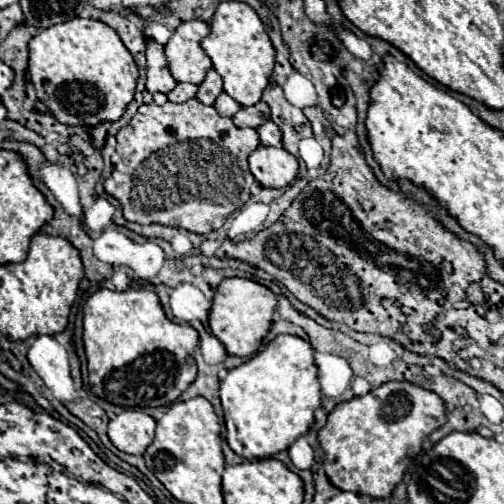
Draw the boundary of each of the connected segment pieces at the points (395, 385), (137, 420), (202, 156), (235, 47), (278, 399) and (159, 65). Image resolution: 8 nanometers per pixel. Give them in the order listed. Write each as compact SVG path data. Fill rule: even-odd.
M390 381L384 383L362 397L340 403L330 415L328 423L318 431L318 443L324 451L324 471L330 483L342 491L352 491L358 495L368 495L372 499L388 499L394 487L402 481L408 465L420 453L422 441L438 427L446 423L444 401L418 385L408 381Z
M126 409L108 423L112 445L130 455L142 455L152 443L156 421L142 409Z
M196 99L180 105L170 101L162 107L156 103L142 105L132 121L118 131L116 139L120 161L114 165L112 175L104 181L104 189L108 195L120 201L128 221L140 225L160 223L206 235L220 229L228 215L240 209L250 197L254 177L248 169L248 155L260 145L256 129L240 129L230 117L220 117L214 107L208 107Z
M240 1L218 3L210 21L210 33L202 39L202 49L214 63L214 71L224 81L224 91L240 105L254 105L260 101L262 91L270 83L274 67L274 47L256 11Z
M278 335L262 351L254 353L246 363L228 371L226 379L220 383L220 399L226 419L226 441L236 455L246 459L266 459L286 451L298 437L306 435L310 423L314 421L314 411L322 405L312 345L296 335Z
M148 43L146 59L148 59L146 89L150 93L168 95L176 87L176 81L174 81L174 77L168 71L168 63L164 59L164 47L160 47L158 43Z

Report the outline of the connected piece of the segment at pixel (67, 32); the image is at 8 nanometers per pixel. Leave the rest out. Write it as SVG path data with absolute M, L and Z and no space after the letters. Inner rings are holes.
M74 17L42 29L30 41L28 73L38 99L60 123L94 127L124 115L134 97L138 67L112 27L96 19Z

